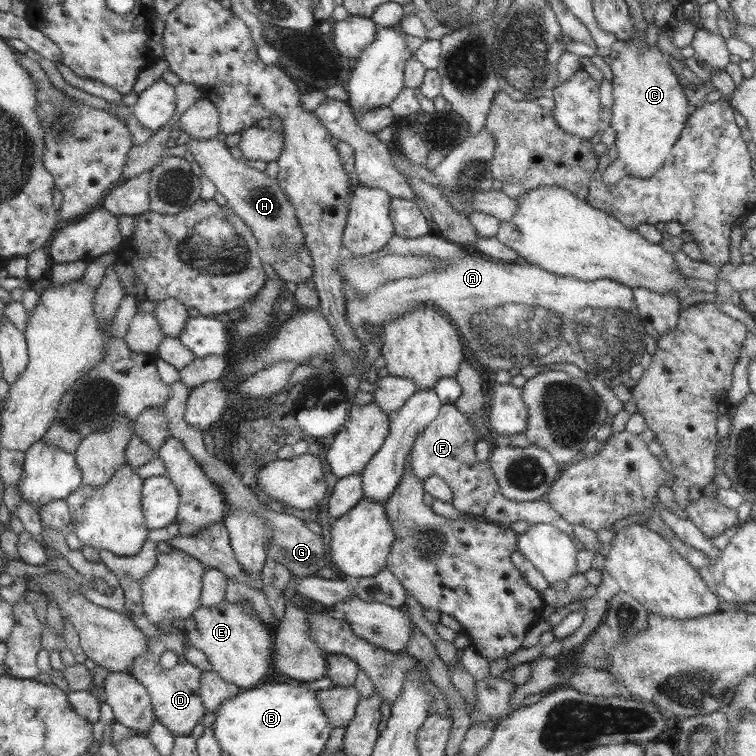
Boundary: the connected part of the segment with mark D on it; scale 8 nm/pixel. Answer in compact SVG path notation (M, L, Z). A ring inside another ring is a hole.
M178 630L173 634L163 633L157 637L147 638L146 651L135 658L133 666L126 668L127 672L148 692L156 721L165 726L173 736L189 735L189 730L197 724L197 720L205 712L201 706L201 670L191 666L183 658L183 640L185 637L183 631ZM165 650L171 650L177 656L176 664L170 669L164 669L159 665L159 656Z

